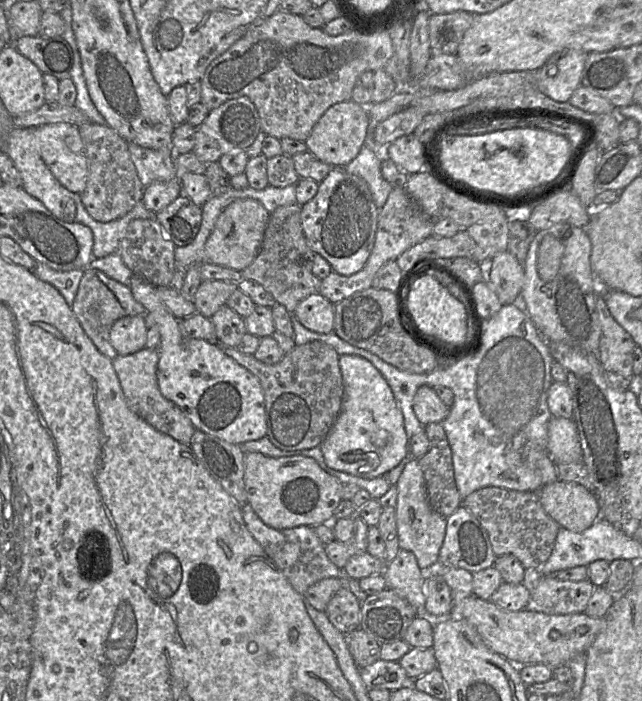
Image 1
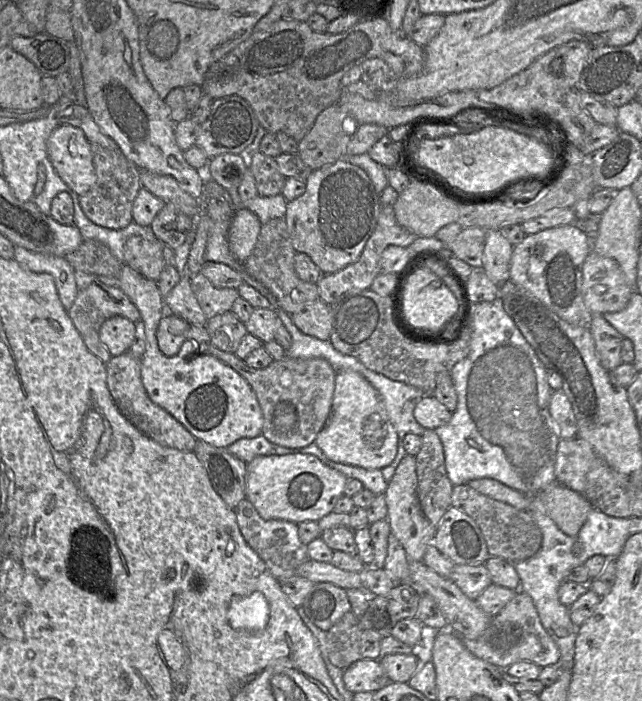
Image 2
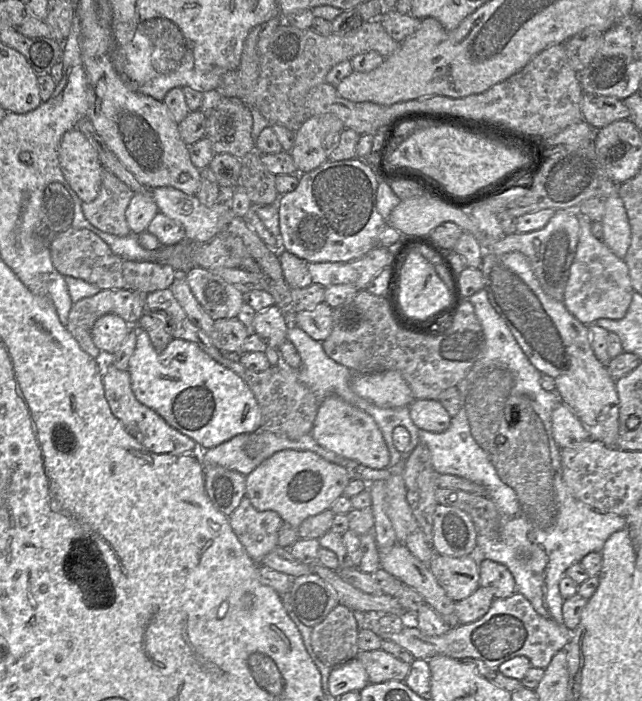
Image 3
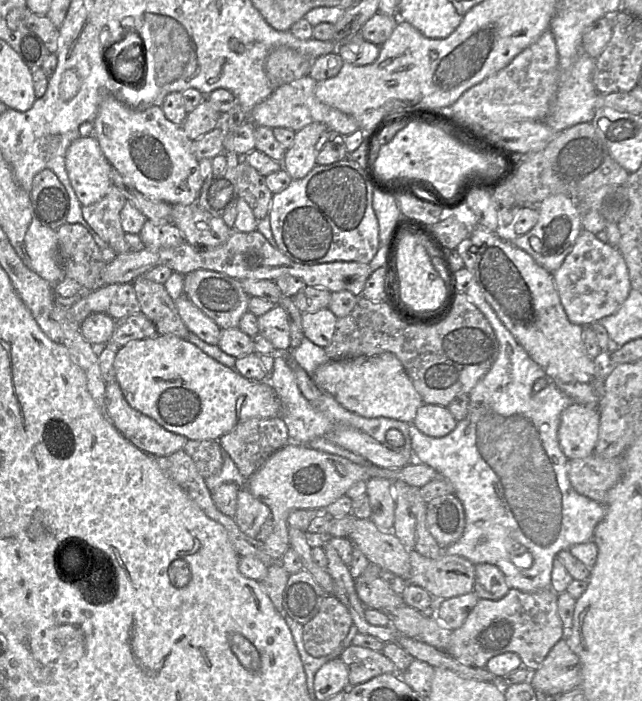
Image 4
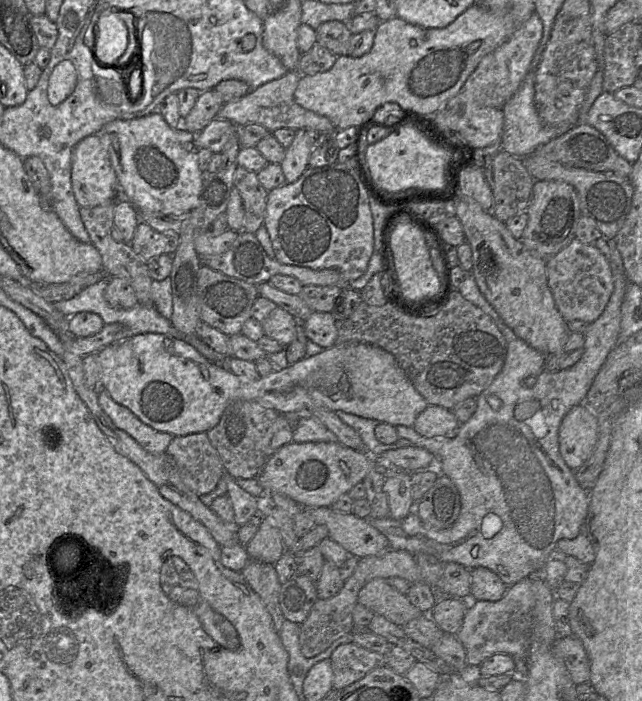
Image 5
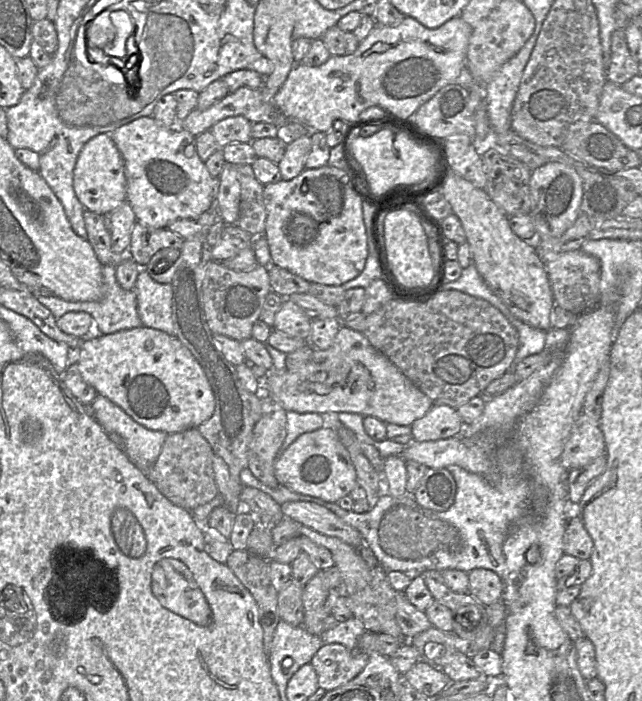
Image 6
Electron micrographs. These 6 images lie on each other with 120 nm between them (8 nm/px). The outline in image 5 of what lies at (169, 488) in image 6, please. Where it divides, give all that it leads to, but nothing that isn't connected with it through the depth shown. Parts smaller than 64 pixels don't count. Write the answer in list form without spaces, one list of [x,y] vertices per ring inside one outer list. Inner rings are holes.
[[[205,432],[174,436],[165,453],[174,458],[182,481],[198,496],[213,491],[225,475],[219,453]]]

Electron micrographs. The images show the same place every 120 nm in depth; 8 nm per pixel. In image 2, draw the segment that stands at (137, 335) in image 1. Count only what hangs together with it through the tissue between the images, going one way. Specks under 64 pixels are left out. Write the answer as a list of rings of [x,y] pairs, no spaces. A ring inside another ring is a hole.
[[[116,315],[101,325],[99,338],[111,355],[117,356],[129,350],[135,339],[135,330],[134,322]]]

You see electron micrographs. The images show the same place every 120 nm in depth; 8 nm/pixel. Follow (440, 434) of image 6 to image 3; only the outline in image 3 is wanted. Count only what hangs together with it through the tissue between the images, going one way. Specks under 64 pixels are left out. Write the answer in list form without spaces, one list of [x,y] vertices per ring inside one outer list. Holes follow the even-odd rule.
[[[414,400],[409,410],[413,423],[419,429],[442,433],[450,426],[451,417],[438,400]]]

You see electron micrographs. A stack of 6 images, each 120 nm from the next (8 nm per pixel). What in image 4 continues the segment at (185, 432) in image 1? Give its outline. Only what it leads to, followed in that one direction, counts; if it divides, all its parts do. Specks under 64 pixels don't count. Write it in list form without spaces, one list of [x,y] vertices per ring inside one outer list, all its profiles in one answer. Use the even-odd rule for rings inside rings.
[[[116,381],[106,384],[104,403],[107,411],[106,417],[129,442],[145,453],[154,457],[164,457],[183,450],[188,439],[183,435],[166,430],[154,419],[132,408]]]

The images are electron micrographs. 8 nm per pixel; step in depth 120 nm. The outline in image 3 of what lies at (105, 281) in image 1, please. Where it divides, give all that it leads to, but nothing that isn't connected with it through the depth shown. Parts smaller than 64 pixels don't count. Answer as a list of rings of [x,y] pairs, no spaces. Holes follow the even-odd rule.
[[[127,289],[101,290],[93,296],[83,298],[73,303],[69,312],[66,328],[84,352],[94,359],[103,359],[104,364],[104,355],[102,355],[101,351],[96,347],[91,336],[91,329],[94,323],[105,314],[114,313],[124,319],[129,325],[136,326],[138,320],[145,312],[145,295],[146,294]]]

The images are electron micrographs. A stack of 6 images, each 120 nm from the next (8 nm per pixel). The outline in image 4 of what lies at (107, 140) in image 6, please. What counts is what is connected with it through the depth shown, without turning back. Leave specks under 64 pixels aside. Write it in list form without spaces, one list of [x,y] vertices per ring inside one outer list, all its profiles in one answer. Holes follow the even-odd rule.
[[[90,133],[74,140],[66,153],[66,170],[82,206],[101,200],[112,185],[111,165]]]

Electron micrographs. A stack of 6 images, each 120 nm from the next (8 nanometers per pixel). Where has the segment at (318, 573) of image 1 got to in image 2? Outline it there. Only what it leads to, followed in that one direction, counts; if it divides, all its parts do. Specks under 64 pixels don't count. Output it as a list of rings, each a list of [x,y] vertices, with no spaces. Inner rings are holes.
[[[247,498],[238,504],[235,513],[244,539],[265,562],[271,574],[278,580],[297,575],[298,567],[308,560],[307,545],[299,538],[298,525],[287,520],[263,519]]]

